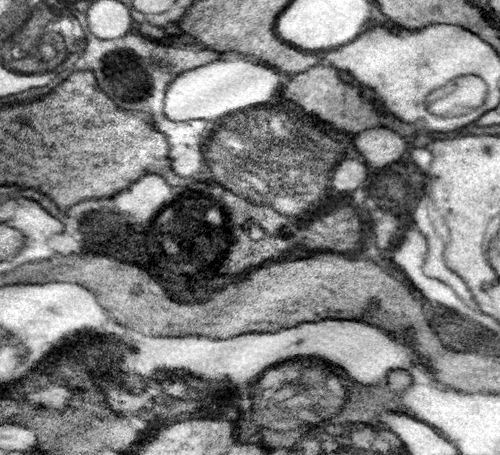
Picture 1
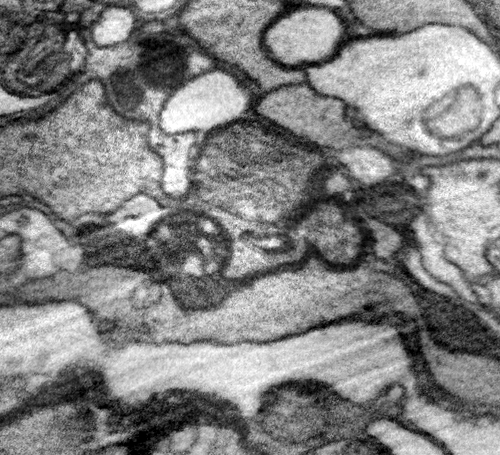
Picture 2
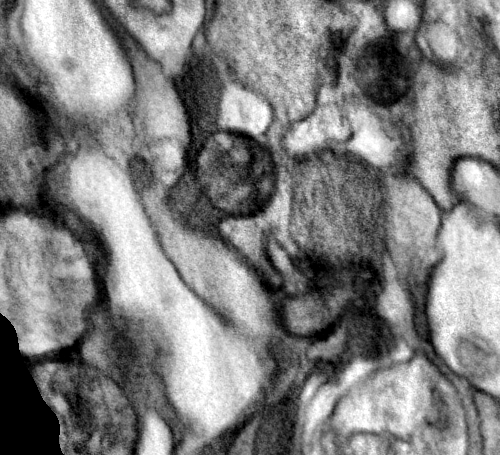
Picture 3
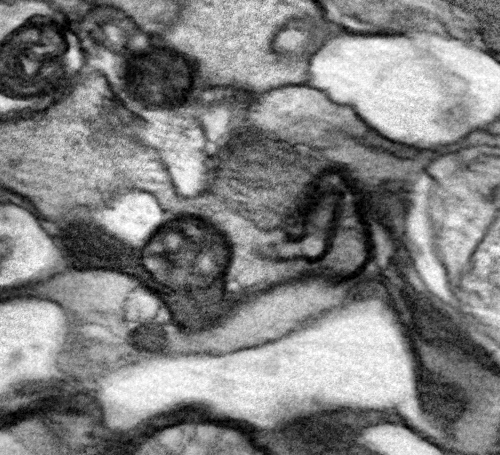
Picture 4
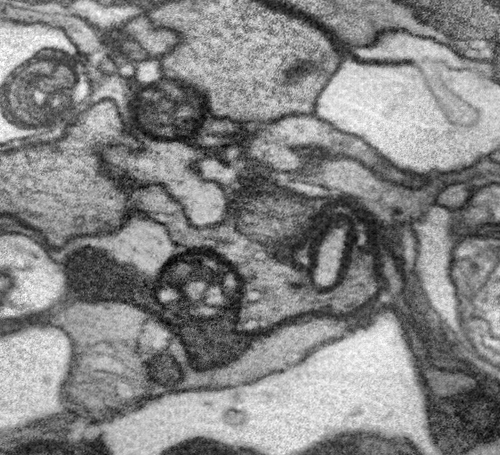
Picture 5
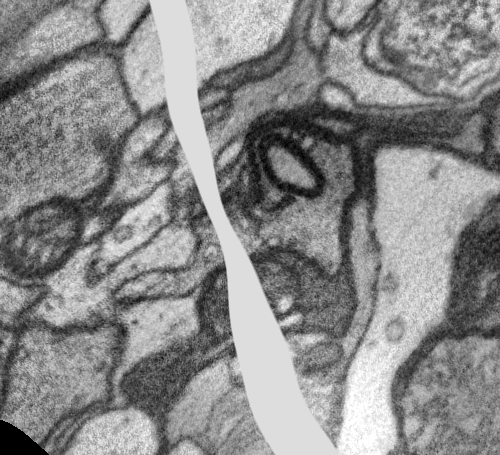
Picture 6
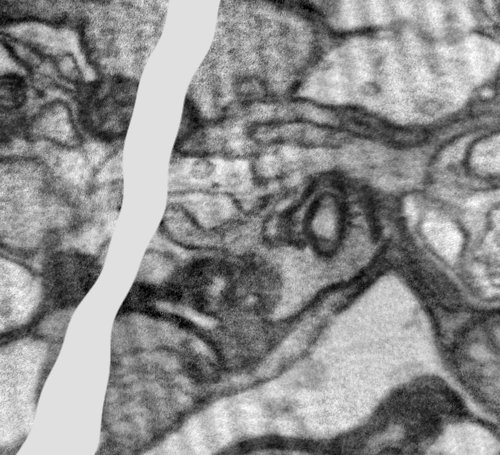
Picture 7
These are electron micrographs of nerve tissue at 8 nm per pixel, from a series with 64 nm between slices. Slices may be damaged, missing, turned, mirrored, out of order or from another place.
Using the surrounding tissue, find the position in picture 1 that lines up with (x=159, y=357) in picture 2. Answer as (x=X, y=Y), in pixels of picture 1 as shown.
(x=153, y=351)

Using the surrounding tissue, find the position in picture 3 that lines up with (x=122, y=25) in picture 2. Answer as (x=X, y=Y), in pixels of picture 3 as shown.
(x=403, y=21)

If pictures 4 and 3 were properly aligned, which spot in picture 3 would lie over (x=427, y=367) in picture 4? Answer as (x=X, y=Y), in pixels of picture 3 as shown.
(x=236, y=439)

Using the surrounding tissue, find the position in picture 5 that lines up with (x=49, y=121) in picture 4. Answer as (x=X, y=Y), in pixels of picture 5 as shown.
(x=60, y=153)

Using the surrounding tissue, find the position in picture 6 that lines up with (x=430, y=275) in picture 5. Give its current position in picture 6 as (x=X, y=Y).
(x=370, y=92)

